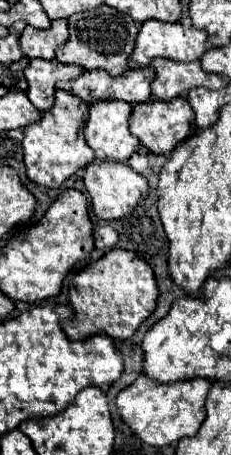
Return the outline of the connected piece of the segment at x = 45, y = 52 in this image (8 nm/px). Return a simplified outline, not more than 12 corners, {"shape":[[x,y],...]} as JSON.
{"shape":[[68,21],[50,29],[26,27],[20,49],[26,57],[56,59],[54,51],[68,39]]}

